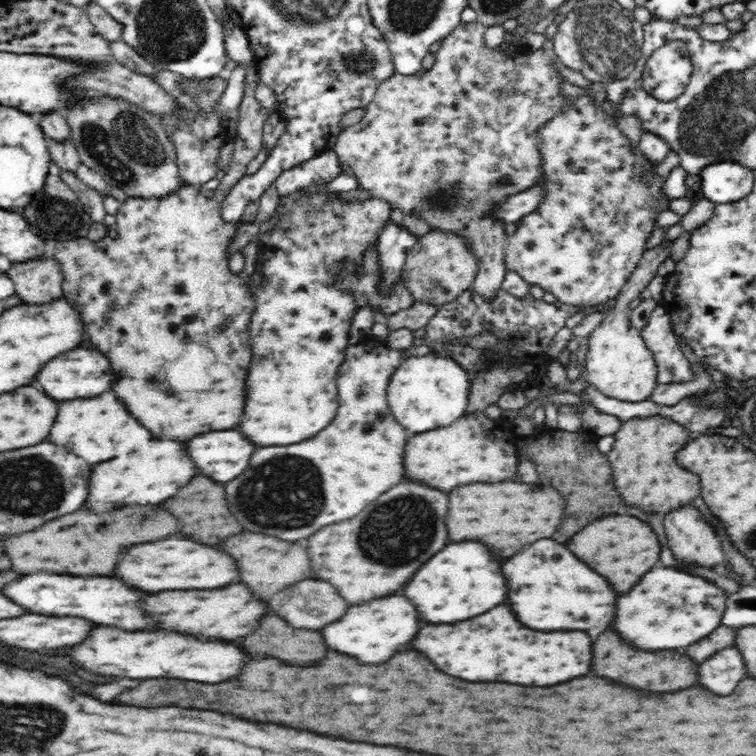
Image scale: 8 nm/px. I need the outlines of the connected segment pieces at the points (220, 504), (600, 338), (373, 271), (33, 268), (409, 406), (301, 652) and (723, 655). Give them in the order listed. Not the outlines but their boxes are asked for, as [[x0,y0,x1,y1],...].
[[166,476,244,546],[586,239,672,403],[331,241,417,318],[6,256,63,305],[386,353,471,435],[242,616,328,664],[700,648,748,696]]

